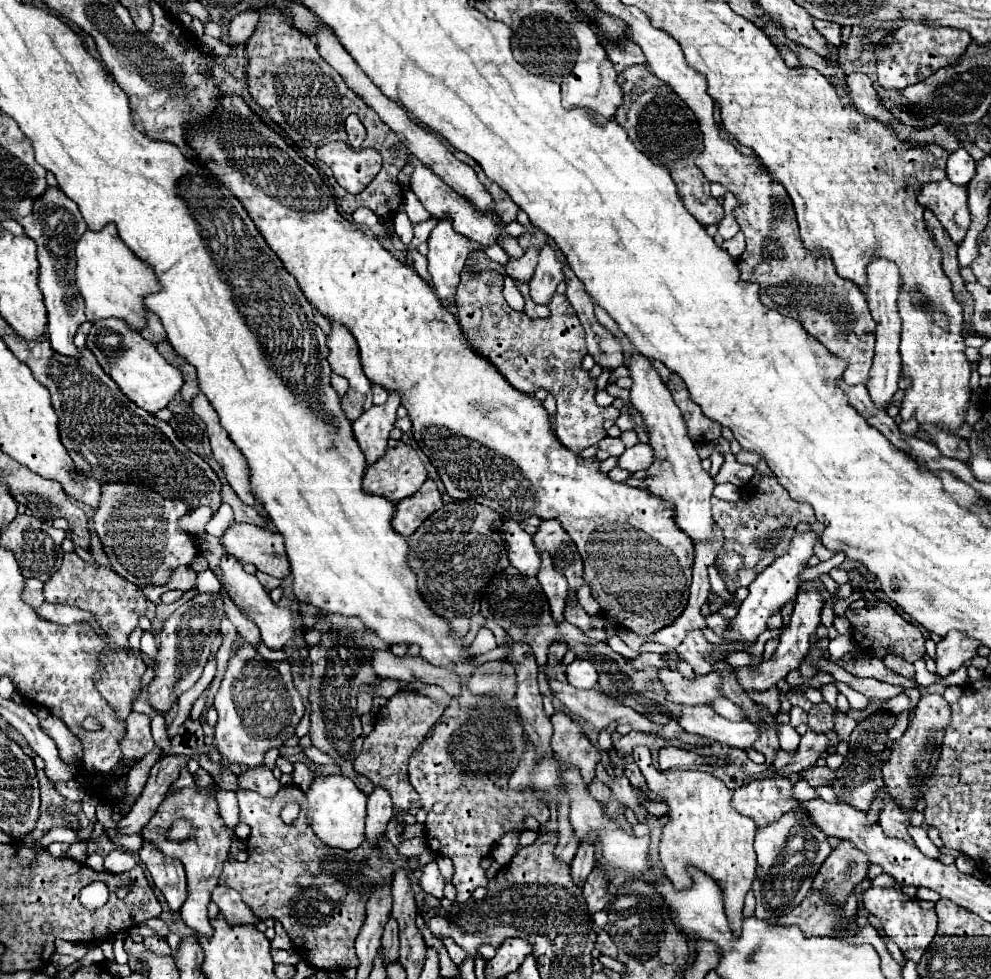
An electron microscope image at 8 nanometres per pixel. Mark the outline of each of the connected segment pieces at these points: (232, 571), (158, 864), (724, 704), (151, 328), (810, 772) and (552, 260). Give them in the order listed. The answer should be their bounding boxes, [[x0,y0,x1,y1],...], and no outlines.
[[219,554,329,650],[139,842,187,912],[710,698,745,720],[141,312,167,344],[801,768,833,786],[529,246,563,304]]

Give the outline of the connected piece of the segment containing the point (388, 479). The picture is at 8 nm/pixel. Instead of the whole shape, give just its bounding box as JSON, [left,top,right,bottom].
[361,442,427,502]

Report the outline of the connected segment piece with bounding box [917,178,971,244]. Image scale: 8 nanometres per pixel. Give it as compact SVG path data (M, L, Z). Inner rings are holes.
M943 178L941 182L927 182L919 194L919 204L937 214L941 224L947 228L949 236L955 244L961 244L965 232L971 224L969 204L967 204L967 188L957 186Z

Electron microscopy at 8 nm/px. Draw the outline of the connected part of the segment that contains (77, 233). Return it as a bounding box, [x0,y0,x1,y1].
[17,188,87,358]

